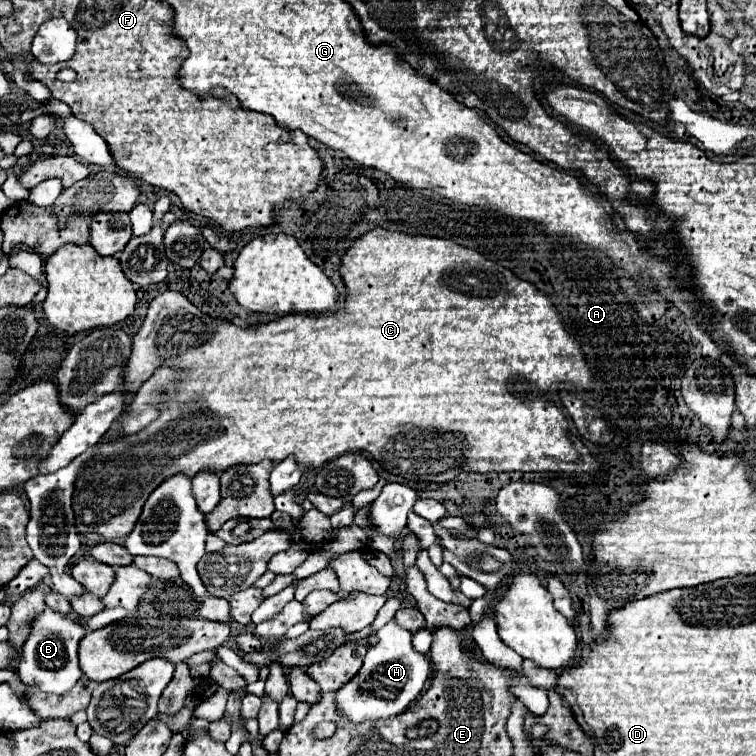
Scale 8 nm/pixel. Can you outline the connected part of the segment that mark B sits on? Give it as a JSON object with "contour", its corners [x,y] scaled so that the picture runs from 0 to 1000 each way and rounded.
{"contour":[[[58,804],[50,815],[45,815],[40,825],[40,839],[29,854],[29,868],[24,878],[26,899],[34,907],[48,907],[69,918],[90,915],[108,894],[108,886],[103,881],[103,852],[111,844],[111,839],[114,831],[108,825],[69,804]]]}

